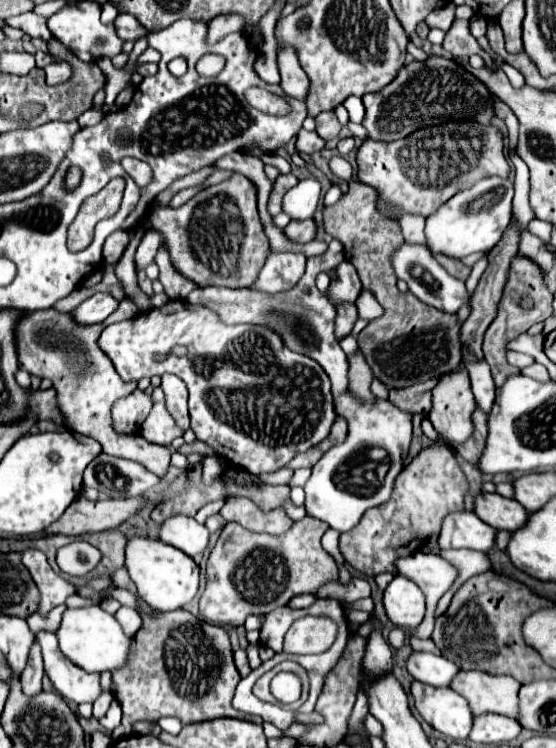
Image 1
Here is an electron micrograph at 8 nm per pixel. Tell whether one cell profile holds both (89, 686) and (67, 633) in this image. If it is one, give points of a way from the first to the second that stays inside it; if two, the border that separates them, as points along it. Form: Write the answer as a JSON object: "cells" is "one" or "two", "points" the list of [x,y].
{"cells":"two","points":[[56,632],[60,650],[76,666],[79,666],[86,672],[101,674]]}

